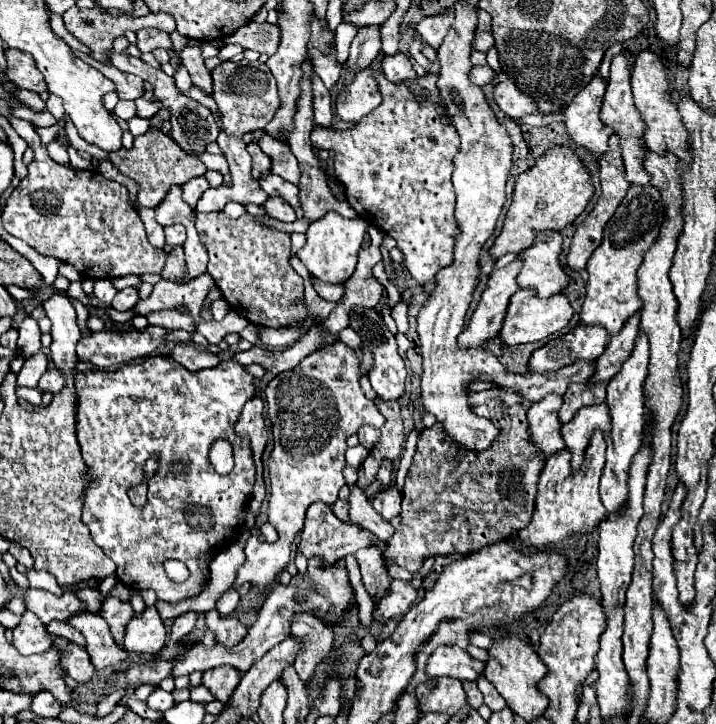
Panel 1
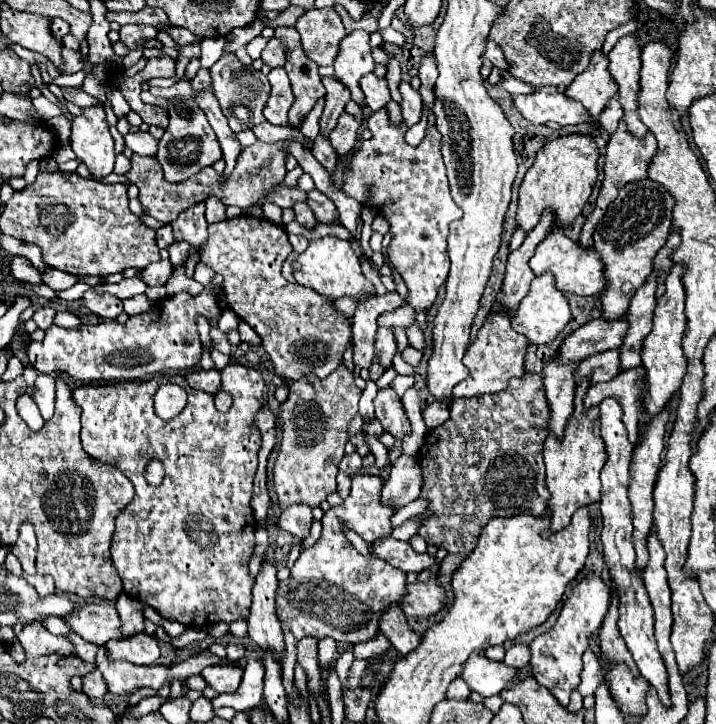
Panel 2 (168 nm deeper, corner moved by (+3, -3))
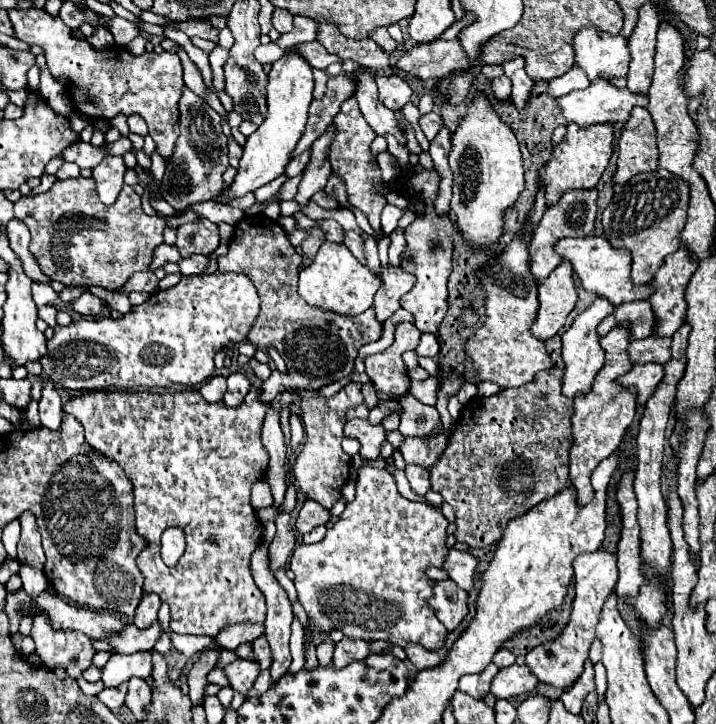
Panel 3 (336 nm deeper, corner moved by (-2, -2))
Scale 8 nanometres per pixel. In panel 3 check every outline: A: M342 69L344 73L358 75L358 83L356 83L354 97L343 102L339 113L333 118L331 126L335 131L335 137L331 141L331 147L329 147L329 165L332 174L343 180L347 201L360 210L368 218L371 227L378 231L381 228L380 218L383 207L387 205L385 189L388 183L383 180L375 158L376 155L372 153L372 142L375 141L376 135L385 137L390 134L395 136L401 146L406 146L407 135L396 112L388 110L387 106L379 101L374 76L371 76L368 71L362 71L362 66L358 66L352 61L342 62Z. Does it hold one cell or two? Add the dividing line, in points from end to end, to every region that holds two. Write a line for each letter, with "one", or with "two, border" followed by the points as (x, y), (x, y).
A: two, border (354, 97), (362, 117), (376, 134)

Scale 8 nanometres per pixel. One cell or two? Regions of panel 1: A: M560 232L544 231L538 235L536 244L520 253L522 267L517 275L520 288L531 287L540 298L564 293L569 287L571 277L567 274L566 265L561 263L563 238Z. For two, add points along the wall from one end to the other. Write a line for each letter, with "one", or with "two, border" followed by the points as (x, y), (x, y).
A: one

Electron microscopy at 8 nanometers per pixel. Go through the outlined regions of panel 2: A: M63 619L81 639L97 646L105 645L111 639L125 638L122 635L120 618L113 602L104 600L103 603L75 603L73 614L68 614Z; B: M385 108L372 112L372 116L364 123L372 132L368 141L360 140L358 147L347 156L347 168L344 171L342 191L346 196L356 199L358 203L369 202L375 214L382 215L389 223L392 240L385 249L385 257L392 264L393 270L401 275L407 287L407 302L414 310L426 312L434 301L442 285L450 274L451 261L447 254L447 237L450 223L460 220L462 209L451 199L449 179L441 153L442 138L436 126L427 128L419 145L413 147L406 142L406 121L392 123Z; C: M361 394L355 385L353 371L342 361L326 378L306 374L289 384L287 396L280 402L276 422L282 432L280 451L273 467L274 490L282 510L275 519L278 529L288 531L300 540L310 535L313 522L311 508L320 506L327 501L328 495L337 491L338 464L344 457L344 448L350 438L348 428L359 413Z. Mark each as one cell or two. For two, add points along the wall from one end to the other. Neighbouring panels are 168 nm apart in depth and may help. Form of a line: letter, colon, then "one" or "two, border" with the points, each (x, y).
A: one
B: one
C: two, border (310, 508), (307, 504), (298, 503), (282, 510)

